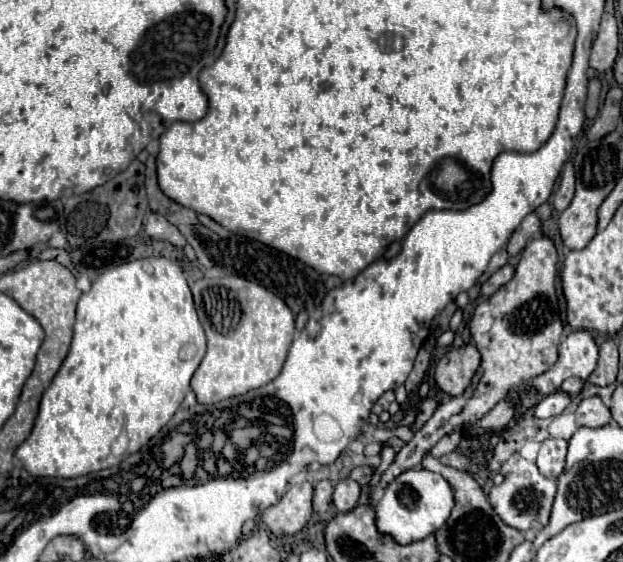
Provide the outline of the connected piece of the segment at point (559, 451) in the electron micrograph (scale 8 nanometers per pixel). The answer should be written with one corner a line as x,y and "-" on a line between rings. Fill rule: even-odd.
548,438
542,442
536,466
546,478
556,480
560,476
560,472
564,470
564,464
566,464
566,448
568,448
566,440

